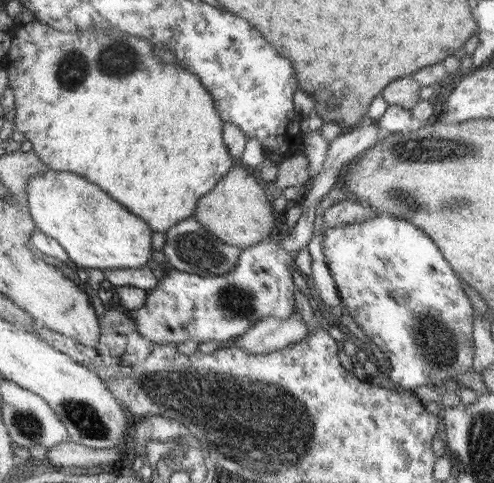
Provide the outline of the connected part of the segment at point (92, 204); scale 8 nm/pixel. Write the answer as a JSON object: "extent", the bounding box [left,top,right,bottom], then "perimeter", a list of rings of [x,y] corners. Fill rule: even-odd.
{"extent":[26,169,154,269],"perimeter":[[[48,169],[46,172],[35,174],[26,183],[27,208],[30,216],[46,236],[60,243],[68,253],[70,264],[84,268],[106,269],[135,269],[146,265],[154,252],[152,248],[152,233],[147,222],[139,216],[128,212],[122,204],[116,202],[108,193],[102,192],[98,186],[88,182],[84,177],[71,172],[60,172]]]}

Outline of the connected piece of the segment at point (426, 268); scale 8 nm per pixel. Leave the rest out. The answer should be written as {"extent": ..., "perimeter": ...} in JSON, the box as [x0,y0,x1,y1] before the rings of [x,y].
{"extent":[322,214,474,392],"perimeter":[[[386,214],[346,226],[326,227],[322,246],[341,303],[360,330],[384,353],[392,382],[414,392],[427,384],[444,387],[444,381],[455,381],[473,370],[474,308],[459,276],[426,233],[403,218]]]}

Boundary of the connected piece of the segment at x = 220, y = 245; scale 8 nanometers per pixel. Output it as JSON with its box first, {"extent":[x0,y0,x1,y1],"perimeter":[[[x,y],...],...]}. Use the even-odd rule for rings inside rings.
{"extent":[162,216,241,276],"perimeter":[[[193,216],[171,226],[165,233],[166,240],[162,252],[171,264],[171,268],[182,272],[204,276],[225,275],[234,268],[241,253],[240,248],[230,246],[203,230],[201,224]]]}

